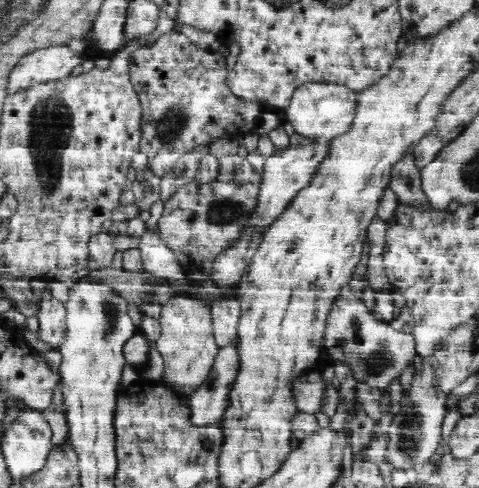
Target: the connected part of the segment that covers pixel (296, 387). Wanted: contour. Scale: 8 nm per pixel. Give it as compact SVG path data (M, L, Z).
M307 370L297 375L291 383L292 399L299 412L314 414L321 408L324 383L320 372Z

